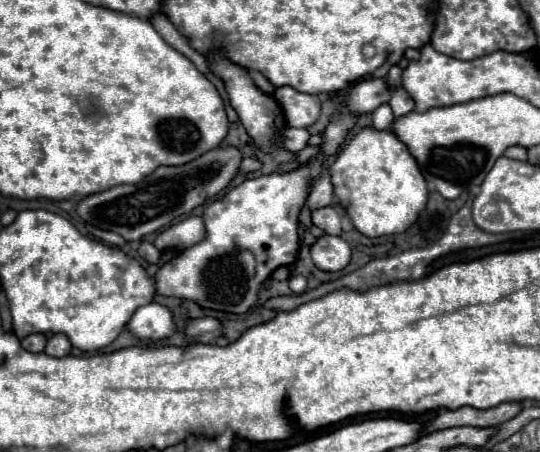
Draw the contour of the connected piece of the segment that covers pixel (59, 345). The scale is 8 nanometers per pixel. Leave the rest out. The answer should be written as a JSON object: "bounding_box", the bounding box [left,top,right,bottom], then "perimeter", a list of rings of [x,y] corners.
{"bounding_box":[46,334,72,358],"perimeter":[[[54,334],[48,344],[46,344],[46,354],[48,356],[54,356],[54,358],[62,358],[62,356],[68,356],[72,350],[70,346],[70,340],[64,336],[64,334]]]}

